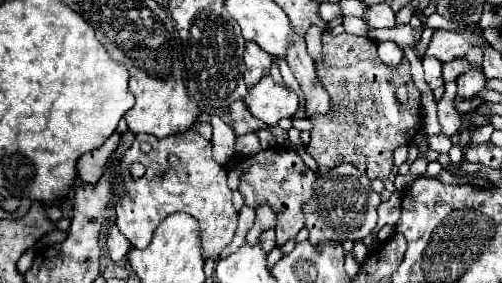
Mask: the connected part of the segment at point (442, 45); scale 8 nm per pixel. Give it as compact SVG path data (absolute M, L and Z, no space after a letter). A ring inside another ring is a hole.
M474 26L474 30L468 32L448 32L448 30L436 30L426 54L438 58L442 64L456 58L466 58L470 48L486 48L480 30Z

